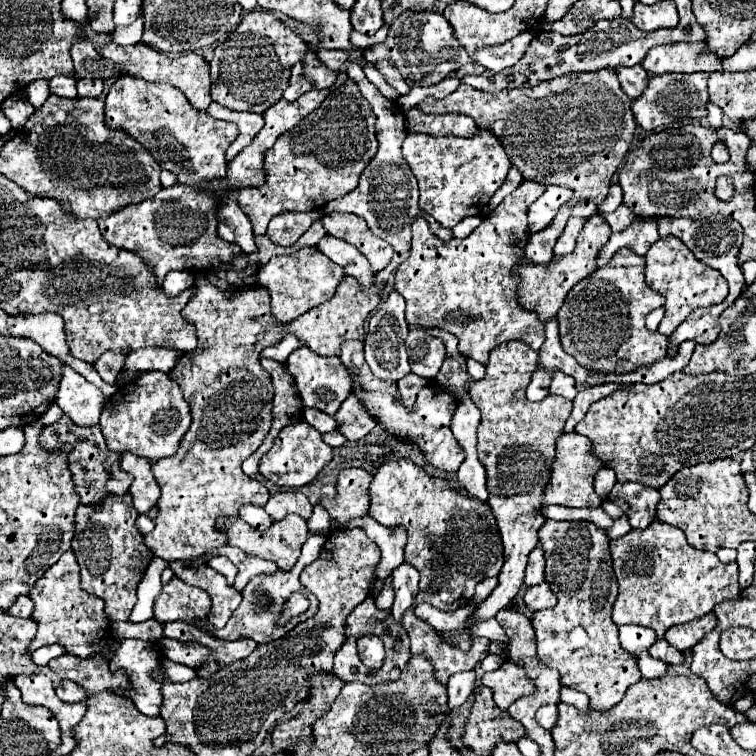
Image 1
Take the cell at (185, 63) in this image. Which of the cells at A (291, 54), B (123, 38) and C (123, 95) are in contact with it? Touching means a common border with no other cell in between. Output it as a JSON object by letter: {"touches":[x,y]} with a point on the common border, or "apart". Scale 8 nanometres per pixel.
{"A":{"touches":[210,83]},"B":{"touches":[124,45]},"C":{"touches":[171,85]}}

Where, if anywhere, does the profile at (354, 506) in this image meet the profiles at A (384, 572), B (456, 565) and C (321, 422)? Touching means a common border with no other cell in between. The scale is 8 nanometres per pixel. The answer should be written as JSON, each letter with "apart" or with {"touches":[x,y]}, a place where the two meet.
{"A":{"touches":[347,521]},"B":{"touches":[369,493]},"C":"apart"}

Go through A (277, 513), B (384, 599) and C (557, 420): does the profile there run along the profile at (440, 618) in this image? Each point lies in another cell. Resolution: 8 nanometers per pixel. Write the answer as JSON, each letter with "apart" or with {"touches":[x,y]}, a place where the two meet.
{"A":"apart","B":"apart","C":{"touches":[473,611]}}

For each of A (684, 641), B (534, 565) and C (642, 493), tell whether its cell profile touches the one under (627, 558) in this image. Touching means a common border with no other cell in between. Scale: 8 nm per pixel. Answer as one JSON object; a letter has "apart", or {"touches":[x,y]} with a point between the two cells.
{"A":{"touches":[687,621]},"B":"apart","C":{"touches":[645,527]}}

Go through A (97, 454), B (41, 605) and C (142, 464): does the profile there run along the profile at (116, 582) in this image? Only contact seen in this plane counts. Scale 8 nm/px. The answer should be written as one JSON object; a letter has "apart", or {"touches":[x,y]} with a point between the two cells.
{"A":{"touches":[93,502]},"B":{"touches":[85,590]},"C":{"touches":[133,502]}}

